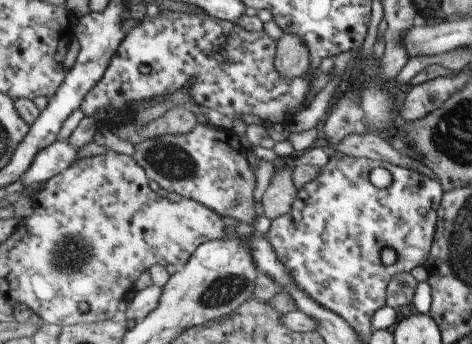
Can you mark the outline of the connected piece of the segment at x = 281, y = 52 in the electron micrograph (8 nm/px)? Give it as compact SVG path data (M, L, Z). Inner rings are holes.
M284 33L279 38L275 68L283 78L308 76L311 74L312 64L309 46L299 36Z

